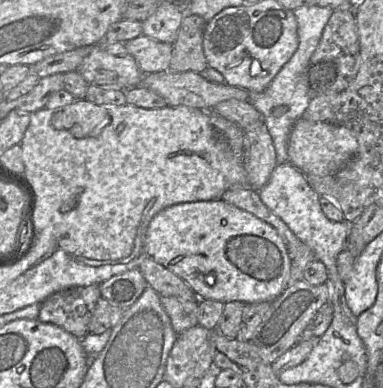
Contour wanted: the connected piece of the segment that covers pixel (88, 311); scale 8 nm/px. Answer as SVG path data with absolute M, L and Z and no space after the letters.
M98 285L65 289L41 303L37 319L56 325L82 340L88 335L88 326L99 299L103 298Z

